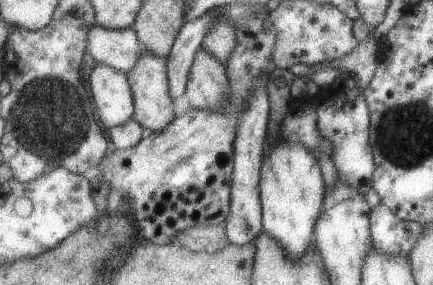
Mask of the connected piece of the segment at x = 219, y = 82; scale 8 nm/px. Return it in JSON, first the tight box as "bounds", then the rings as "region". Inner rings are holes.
{"bounds":[184,47,227,110],"region":[[[201,47],[195,50],[184,90],[190,108],[221,110],[227,102],[223,65]]]}

